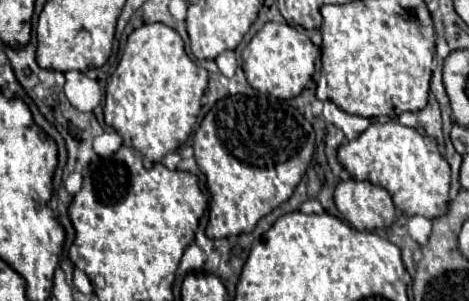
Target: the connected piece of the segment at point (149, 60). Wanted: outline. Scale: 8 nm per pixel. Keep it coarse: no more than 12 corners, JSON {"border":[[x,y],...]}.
{"border":[[164,23],[128,35],[106,125],[158,163],[188,141],[208,71]]}

